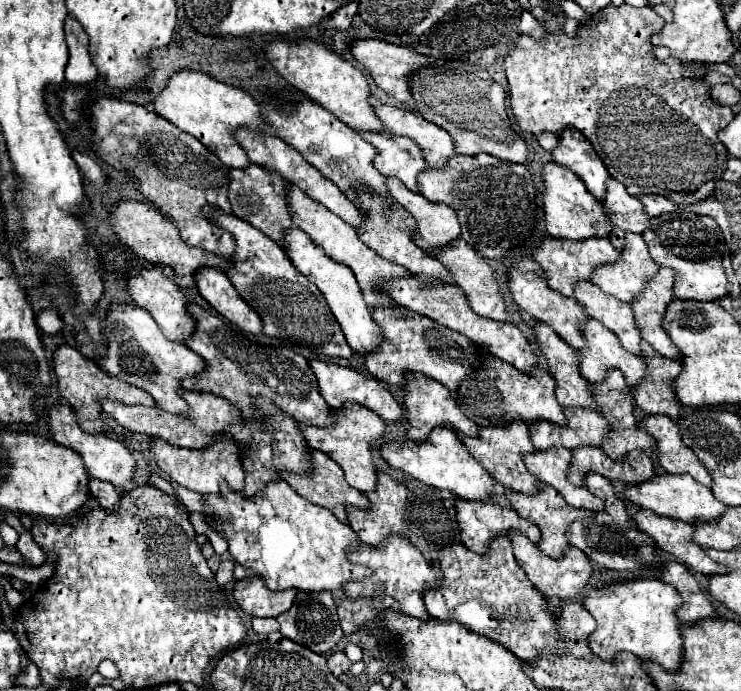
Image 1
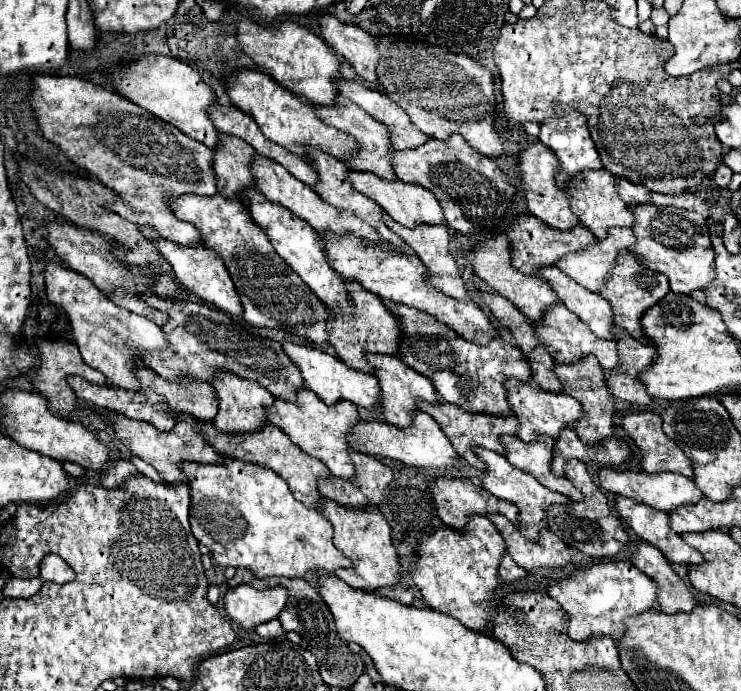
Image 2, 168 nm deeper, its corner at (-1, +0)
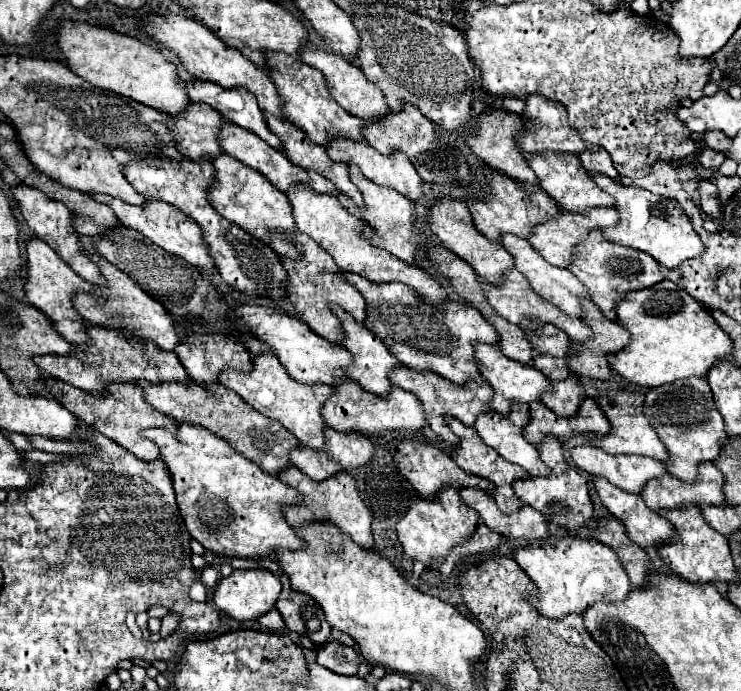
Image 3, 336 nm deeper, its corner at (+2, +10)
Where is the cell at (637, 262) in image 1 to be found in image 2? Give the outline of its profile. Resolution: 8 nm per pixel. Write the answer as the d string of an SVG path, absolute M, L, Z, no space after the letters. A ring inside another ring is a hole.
M613 228L609 230L609 238L605 238L605 242L599 240L599 246L579 250L579 254L567 254L561 258L557 268L575 278L583 288L599 294L605 288L611 270L615 268L619 252L633 246L635 242L637 238L631 228Z

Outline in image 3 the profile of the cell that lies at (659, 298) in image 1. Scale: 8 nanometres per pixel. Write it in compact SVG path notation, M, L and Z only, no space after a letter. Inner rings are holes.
M590 230L588 236L578 244L578 252L576 252L574 260L570 262L568 270L578 280L582 280L582 284L588 290L590 300L594 300L594 304L600 308L600 312L608 320L616 320L614 304L618 300L622 300L628 292L642 290L646 286L650 288L650 286L664 280L664 274L652 256L648 256L646 252L638 252L634 248L614 244L614 242L606 240L600 234L600 230Z

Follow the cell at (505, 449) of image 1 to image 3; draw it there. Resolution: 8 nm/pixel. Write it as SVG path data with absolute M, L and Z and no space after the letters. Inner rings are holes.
M396 366L390 374L390 382L402 390L408 390L412 394L418 396L418 400L422 402L424 408L424 416L428 426L448 444L456 444L458 436L448 428L448 424L444 422L444 416L450 414L454 418L458 418L462 424L466 426L474 426L474 420L480 412L490 410L490 400L492 400L492 388L490 384L486 384L484 380L468 380L464 384L452 384L450 380L434 374L434 372L418 372L414 368L406 368L406 366Z

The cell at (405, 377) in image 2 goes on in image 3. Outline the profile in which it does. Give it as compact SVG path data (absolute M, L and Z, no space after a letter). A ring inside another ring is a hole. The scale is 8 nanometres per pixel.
M330 304L330 310L332 310L334 316L340 320L342 328L344 328L344 334L346 334L346 338L344 338L342 344L346 346L346 350L348 350L348 352L352 354L352 358L354 358L354 362L344 368L346 376L352 378L352 380L358 382L364 390L368 390L368 392L372 392L372 394L376 394L376 396L388 396L388 392L390 392L388 370L392 370L392 368L398 364L398 360L394 360L394 356L390 356L388 348L382 344L382 340L378 340L378 336L374 336L364 324L356 322L356 320L354 320L348 312L344 312L340 306Z

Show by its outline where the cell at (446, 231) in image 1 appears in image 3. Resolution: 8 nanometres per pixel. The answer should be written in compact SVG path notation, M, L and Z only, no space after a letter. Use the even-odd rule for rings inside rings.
M334 138L334 140L328 140L326 152L328 152L328 156L330 156L332 160L338 160L338 162L346 162L346 164L348 164L350 160L354 160L354 164L358 164L358 168L362 170L362 174L364 174L368 180L372 180L372 182L378 184L378 186L394 188L394 190L398 190L400 194L404 194L406 198L410 198L410 200L418 200L418 198L422 198L422 194L424 194L422 180L420 180L416 168L412 166L410 160L406 160L408 156L406 156L404 152L400 152L400 150L394 152L394 154L390 154L390 156L384 156L384 154L380 154L378 150L370 148L370 144L354 142L354 140L350 140L350 138Z

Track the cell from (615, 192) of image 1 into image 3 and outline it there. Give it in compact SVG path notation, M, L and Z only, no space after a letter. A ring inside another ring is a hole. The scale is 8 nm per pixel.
M522 152L522 156L526 158L528 166L534 170L534 174L540 180L540 188L560 206L566 208L570 212L582 212L582 208L592 208L592 206L614 206L614 200L610 194L602 192L594 180L586 174L586 170L582 168L578 156L566 154L566 152L542 152L542 154L530 154L530 152Z

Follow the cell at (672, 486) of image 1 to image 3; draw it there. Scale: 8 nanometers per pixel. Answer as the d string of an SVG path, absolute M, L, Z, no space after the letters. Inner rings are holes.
M576 446L570 456L580 470L602 476L616 488L632 494L640 494L648 480L668 474L664 464L654 458L608 454L594 446Z

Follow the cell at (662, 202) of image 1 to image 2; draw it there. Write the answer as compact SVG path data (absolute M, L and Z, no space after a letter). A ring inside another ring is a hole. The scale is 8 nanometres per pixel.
M617 178L617 192L621 194L621 198L625 198L627 204L633 204L633 206L639 206L639 204L649 204L651 202L651 192L645 190L643 186L637 186L637 184L631 184L627 182L625 178Z

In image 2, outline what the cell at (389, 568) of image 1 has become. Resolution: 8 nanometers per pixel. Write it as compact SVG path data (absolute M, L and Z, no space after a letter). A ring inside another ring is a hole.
M325 500L325 506L319 506L319 510L333 524L335 548L339 548L353 562L353 568L337 570L337 578L359 590L395 586L401 582L403 566L391 540L391 526L379 510L345 510L343 506L335 506L335 502L329 500Z

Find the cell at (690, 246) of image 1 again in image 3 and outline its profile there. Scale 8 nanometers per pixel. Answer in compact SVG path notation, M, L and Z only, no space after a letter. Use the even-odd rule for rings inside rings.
M596 172L590 176L604 192L608 192L614 198L614 208L618 212L618 222L610 228L600 230L602 236L606 236L606 240L614 240L616 244L642 250L668 270L682 264L682 260L700 256L704 252L700 236L694 232L688 216L682 212L682 208L676 200L662 198L652 192L634 188L634 186L622 186L618 180L612 180L612 178L596 174Z

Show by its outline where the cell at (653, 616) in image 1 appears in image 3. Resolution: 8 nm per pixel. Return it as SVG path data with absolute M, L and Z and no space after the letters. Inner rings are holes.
M560 538L552 544L514 548L512 558L536 586L538 596L530 596L534 608L554 620L566 614L582 614L592 602L620 602L632 590L616 552L598 540Z

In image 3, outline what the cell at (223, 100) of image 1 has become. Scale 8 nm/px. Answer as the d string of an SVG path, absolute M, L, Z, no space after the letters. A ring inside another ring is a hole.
M64 20L64 24L58 28L58 46L66 60L66 66L96 88L112 90L174 116L178 112L184 112L190 102L184 84L180 84L176 78L176 66L170 64L160 52L136 38L122 36L100 26L90 26L86 22Z

